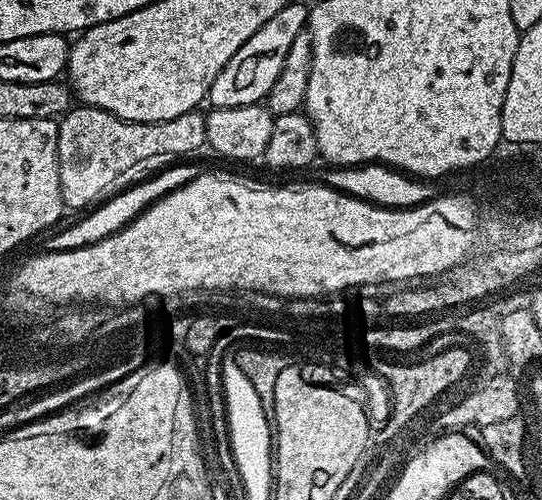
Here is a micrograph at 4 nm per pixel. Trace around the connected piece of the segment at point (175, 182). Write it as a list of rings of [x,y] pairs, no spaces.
[[[180,162],[165,167],[156,175],[143,179],[128,187],[128,189],[120,191],[119,194],[113,195],[100,205],[97,205],[94,209],[91,209],[86,215],[83,215],[81,217],[83,219],[76,224],[64,229],[58,234],[53,233],[50,236],[53,237],[47,242],[45,249],[50,252],[76,250],[78,247],[89,246],[91,243],[100,242],[102,239],[108,238],[110,235],[131,223],[145,208],[155,203],[161,196],[184,186],[186,183],[189,183],[190,180],[196,179],[202,172],[201,167],[190,163],[191,162]]]

